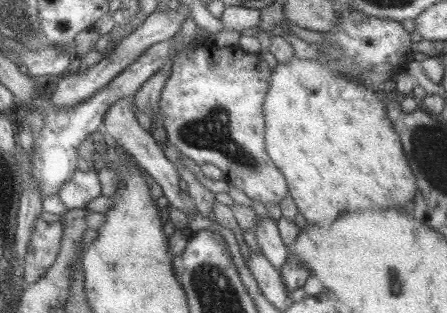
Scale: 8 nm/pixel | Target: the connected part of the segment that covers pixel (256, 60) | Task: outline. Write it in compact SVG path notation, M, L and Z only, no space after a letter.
M202 39L196 47L188 45L174 55L157 106L162 117L165 137L180 153L199 166L216 166L222 172L224 180L242 190L251 200L259 201L263 205L279 205L280 200L288 193L286 181L264 149L262 104L268 90L270 72L259 53L242 51L238 44L219 48L213 41Z

